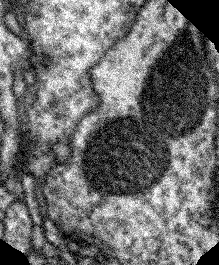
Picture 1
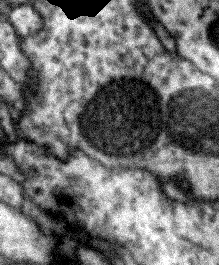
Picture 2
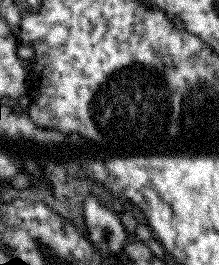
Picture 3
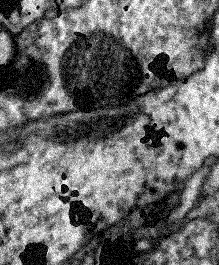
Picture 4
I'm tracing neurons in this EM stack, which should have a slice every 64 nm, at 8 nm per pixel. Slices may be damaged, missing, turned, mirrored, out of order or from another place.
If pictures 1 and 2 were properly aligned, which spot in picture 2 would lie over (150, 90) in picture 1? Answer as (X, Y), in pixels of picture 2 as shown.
(189, 144)

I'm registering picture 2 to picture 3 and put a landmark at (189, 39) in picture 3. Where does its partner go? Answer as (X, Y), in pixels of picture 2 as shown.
(180, 65)

